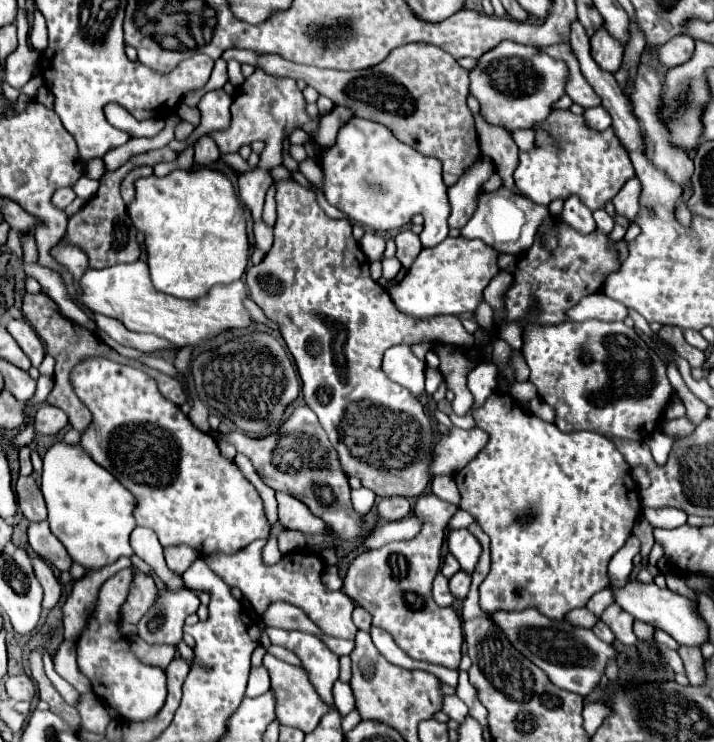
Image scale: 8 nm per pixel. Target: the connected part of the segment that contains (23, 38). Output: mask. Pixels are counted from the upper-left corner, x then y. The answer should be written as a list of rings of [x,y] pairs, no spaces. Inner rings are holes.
[[[19,7],[17,9],[15,21],[18,47],[15,53],[7,57],[7,65],[5,65],[5,79],[13,87],[25,85],[33,77],[33,71],[37,69],[37,61],[39,61],[39,53],[28,45],[29,24],[21,9]]]

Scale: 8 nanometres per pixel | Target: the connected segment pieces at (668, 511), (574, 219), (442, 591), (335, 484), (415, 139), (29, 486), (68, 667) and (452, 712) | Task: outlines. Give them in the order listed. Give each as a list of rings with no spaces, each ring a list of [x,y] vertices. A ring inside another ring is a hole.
[[[644,508],[643,517],[653,526],[663,529],[675,529],[685,525],[687,514],[675,508]]]
[[[569,197],[565,199],[565,207],[561,213],[561,219],[569,225],[573,225],[573,229],[581,231],[581,233],[591,233],[595,229],[595,221],[591,215],[591,209],[585,207],[579,197]]]
[[[437,573],[435,581],[433,581],[433,599],[435,599],[437,605],[441,605],[441,607],[449,607],[449,605],[453,605],[453,601],[455,601],[455,597],[453,597],[451,591],[449,591],[449,581],[447,581],[447,577],[441,575],[441,573]]]
[[[307,405],[295,407],[281,429],[267,437],[251,439],[241,431],[233,431],[227,435],[227,439],[237,447],[239,453],[247,453],[255,471],[271,489],[285,491],[303,501],[311,513],[321,517],[339,539],[355,541],[361,537],[363,515],[357,513],[351,505],[347,475],[341,469],[337,451],[329,443],[327,433]]]
[[[409,43],[405,47],[405,63],[393,63],[393,57],[389,55],[381,65],[365,71],[331,71],[331,69],[317,69],[317,67],[305,67],[291,63],[283,57],[275,54],[259,55],[251,50],[230,48],[221,57],[225,61],[236,60],[241,64],[250,64],[254,68],[261,68],[273,77],[291,77],[291,79],[303,79],[309,87],[317,89],[319,95],[329,97],[335,105],[349,107],[357,117],[365,117],[371,121],[379,121],[387,125],[397,139],[411,145],[419,153],[427,157],[435,157],[443,163],[443,181],[447,187],[455,185],[455,181],[465,173],[469,167],[475,165],[475,161],[481,157],[481,149],[477,143],[475,133],[475,121],[467,107],[467,95],[469,95],[469,73],[459,67],[459,63],[449,63],[451,55],[443,49],[437,49],[431,43]]]
[[[19,477],[17,485],[15,485],[15,493],[17,493],[17,503],[19,503],[21,513],[31,523],[47,519],[43,493],[41,493],[41,489],[33,477]]]
[[[63,641],[59,651],[55,653],[53,657],[53,663],[55,663],[55,671],[65,679],[69,681],[77,691],[91,691],[91,685],[89,685],[89,679],[79,671],[77,667],[77,655],[75,655],[75,643],[71,641]]]
[[[444,695],[442,711],[461,723],[468,714],[468,707],[457,695]]]

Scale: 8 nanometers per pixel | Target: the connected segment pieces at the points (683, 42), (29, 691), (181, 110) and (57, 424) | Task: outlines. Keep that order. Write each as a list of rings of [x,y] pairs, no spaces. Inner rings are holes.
[[[681,35],[681,37],[675,37],[673,41],[665,43],[661,49],[657,49],[657,57],[659,57],[659,63],[665,65],[665,67],[677,67],[677,65],[683,65],[691,59],[695,51],[695,41],[693,37],[689,35]]]
[[[27,675],[9,677],[5,687],[7,687],[7,693],[17,701],[31,701],[35,697],[35,683]]]
[[[181,103],[179,107],[177,107],[177,115],[181,115],[181,119],[185,119],[185,121],[191,121],[193,125],[199,125],[199,109],[197,107],[189,107],[189,105],[185,105],[185,103]]]
[[[41,405],[35,413],[35,431],[41,435],[57,435],[67,425],[67,417],[53,405]]]

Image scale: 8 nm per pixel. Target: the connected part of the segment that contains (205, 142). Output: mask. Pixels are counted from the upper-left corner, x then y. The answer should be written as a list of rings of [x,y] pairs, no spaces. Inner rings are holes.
[[[203,135],[201,139],[197,139],[195,143],[195,165],[197,167],[203,167],[203,165],[211,165],[219,159],[219,147],[215,145],[215,141],[207,135]]]

